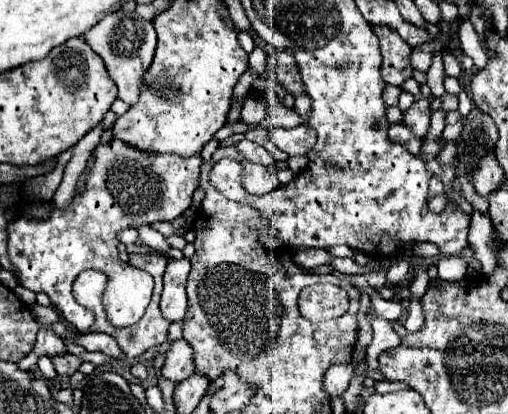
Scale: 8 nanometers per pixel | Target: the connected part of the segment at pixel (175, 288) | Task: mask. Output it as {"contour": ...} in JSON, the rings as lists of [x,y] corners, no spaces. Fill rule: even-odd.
{"contour":[[[187,258],[181,260],[167,260],[167,270],[163,276],[163,296],[161,296],[161,316],[169,322],[179,322],[185,318],[187,312],[187,294],[185,294],[185,282],[187,274],[191,270],[191,264]]]}

